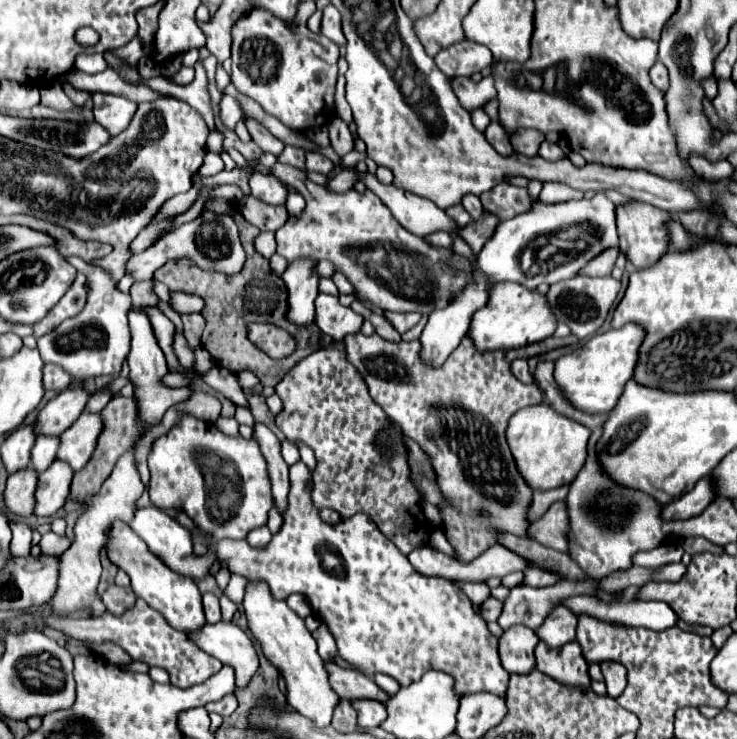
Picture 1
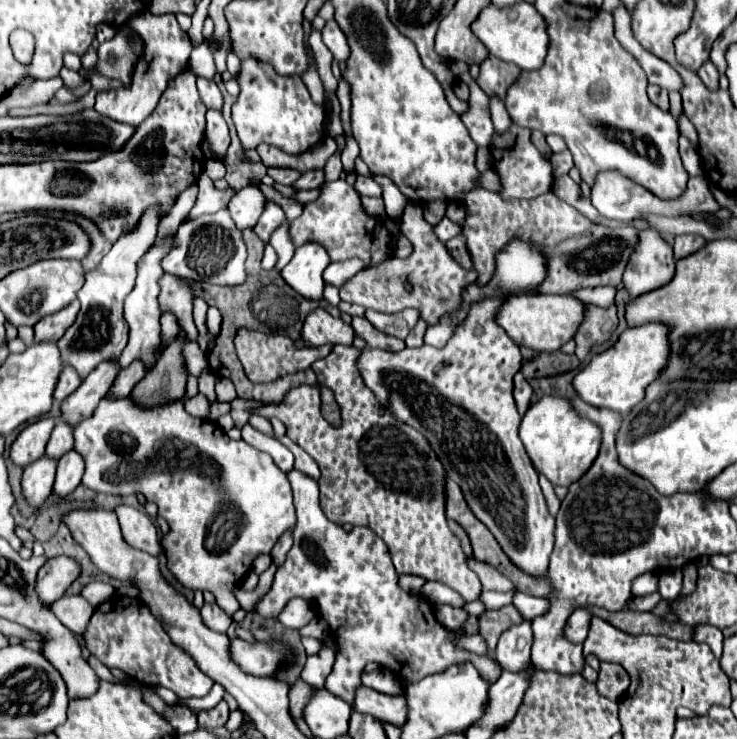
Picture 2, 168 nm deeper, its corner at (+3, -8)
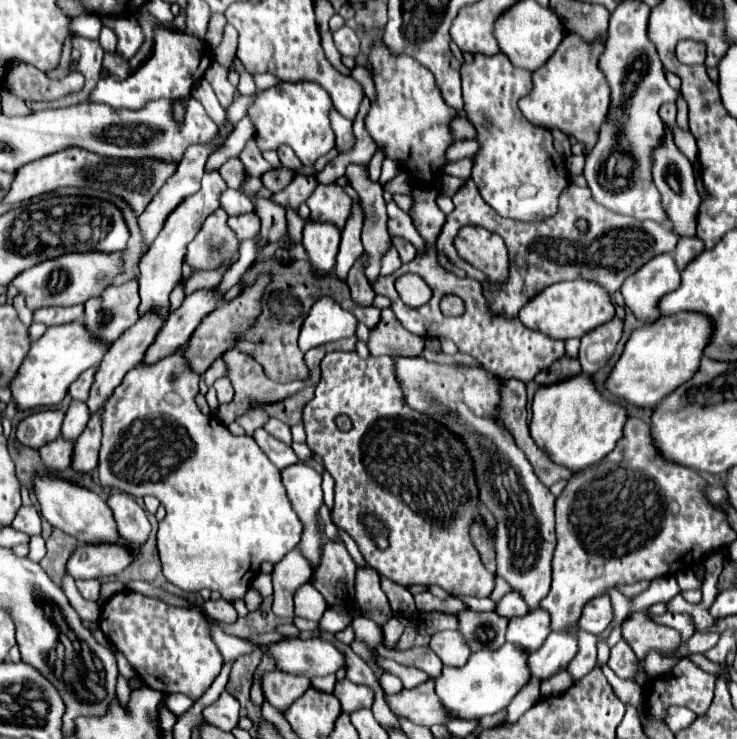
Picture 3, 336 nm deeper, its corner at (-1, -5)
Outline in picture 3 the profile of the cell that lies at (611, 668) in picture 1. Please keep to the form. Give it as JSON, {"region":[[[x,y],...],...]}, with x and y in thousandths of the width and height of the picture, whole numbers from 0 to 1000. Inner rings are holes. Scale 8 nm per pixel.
{"region":[[[841,866],[830,880],[828,880],[828,893],[825,901],[833,907],[833,912],[839,917],[852,917],[858,920],[858,909],[863,907],[863,885],[858,882],[858,877],[852,874],[849,866]]]}

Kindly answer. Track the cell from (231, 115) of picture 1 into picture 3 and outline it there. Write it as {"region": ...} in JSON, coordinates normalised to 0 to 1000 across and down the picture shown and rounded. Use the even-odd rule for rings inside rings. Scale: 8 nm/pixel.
{"region":[[[383,111],[377,119],[350,124],[347,141],[339,143],[336,157],[342,160],[342,165],[347,171],[347,195],[353,203],[374,203],[388,195],[402,206],[402,211],[410,217],[412,225],[426,225],[426,219],[434,211],[445,208],[453,200],[453,179],[450,179],[448,160],[445,160],[448,146],[450,146],[450,135],[434,114],[429,114],[429,111],[402,111],[402,114]]]}

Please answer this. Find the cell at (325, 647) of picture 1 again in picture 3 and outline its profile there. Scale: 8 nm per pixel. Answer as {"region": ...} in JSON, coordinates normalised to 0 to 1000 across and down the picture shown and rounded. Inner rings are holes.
{"region":[[[453,912],[440,915],[440,917],[423,917],[423,928],[437,934],[437,936],[453,936]]]}

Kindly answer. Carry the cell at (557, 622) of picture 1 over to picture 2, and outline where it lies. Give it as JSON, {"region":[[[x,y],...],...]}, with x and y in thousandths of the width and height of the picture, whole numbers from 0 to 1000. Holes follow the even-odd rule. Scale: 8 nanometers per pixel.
{"region":[[[782,824],[768,846],[765,846],[765,862],[773,867],[773,870],[792,870],[795,859],[798,859],[798,843],[803,838],[803,829],[795,827],[795,824]]]}

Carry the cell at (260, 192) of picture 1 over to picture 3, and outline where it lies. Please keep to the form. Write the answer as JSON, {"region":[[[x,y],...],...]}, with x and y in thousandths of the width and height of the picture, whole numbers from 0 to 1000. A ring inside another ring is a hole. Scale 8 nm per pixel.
{"region":[[[347,287],[326,290],[326,292],[312,292],[309,295],[309,306],[318,311],[323,325],[334,325],[334,322],[347,319],[347,314],[353,311],[353,295],[347,292]]]}

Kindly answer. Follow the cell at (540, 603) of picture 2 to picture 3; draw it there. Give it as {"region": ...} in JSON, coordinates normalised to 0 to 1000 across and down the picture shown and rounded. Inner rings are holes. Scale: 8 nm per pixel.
{"region":[[[689,801],[670,823],[673,831],[684,834],[684,836],[695,836],[695,834],[711,834],[716,831],[716,820],[711,817],[711,812],[706,812],[703,801]]]}

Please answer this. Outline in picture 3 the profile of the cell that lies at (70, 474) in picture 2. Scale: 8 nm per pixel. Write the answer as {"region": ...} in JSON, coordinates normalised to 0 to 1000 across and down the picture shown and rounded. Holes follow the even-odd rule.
{"region":[[[138,552],[122,563],[119,576],[103,595],[98,633],[106,639],[125,639],[133,631],[133,609],[138,595]]]}

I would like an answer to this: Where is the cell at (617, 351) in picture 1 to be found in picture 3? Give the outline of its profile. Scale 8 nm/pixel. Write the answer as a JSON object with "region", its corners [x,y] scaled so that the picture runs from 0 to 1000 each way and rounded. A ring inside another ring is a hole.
{"region":[[[917,422],[896,428],[885,438],[860,447],[849,471],[822,514],[822,525],[860,549],[893,549],[901,536],[934,517],[953,487],[955,471],[966,460],[966,433],[950,422]]]}

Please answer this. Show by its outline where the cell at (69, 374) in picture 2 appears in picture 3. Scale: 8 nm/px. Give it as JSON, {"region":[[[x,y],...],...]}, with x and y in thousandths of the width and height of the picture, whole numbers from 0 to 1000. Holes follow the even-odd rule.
{"region":[[[122,498],[119,503],[114,503],[114,509],[109,509],[109,514],[103,514],[98,520],[98,525],[92,528],[92,533],[100,539],[100,541],[111,541],[117,544],[119,541],[119,533],[122,533],[122,525],[128,520],[128,506],[130,506],[130,498]]]}

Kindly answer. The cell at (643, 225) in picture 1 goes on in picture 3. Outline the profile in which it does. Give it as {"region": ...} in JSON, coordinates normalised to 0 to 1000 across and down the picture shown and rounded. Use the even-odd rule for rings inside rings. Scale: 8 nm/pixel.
{"region":[[[906,344],[906,346],[890,346],[890,349],[885,349],[885,352],[882,352],[879,357],[874,357],[866,368],[860,368],[860,371],[844,384],[841,398],[844,398],[844,403],[847,403],[847,414],[849,414],[866,433],[882,438],[882,436],[887,436],[887,433],[896,428],[893,411],[896,411],[898,401],[915,395],[920,387],[923,387],[923,368],[920,368],[912,346]]]}

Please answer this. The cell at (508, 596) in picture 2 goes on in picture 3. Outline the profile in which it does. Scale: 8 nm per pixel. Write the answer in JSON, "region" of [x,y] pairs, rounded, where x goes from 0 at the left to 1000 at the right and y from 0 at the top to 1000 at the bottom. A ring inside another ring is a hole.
{"region":[[[619,806],[621,812],[630,815],[632,823],[640,823],[640,825],[670,825],[670,815],[665,809],[643,809],[643,806]]]}

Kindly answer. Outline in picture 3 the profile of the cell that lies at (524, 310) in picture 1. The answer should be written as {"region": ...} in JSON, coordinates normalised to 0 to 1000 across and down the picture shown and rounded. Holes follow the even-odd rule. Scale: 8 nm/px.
{"region":[[[773,379],[773,382],[757,382],[735,395],[730,395],[703,425],[703,430],[722,447],[730,447],[746,457],[754,460],[771,460],[771,457],[787,457],[803,444],[822,438],[833,430],[833,406],[825,398],[822,390],[817,390],[809,382],[801,379]]]}

